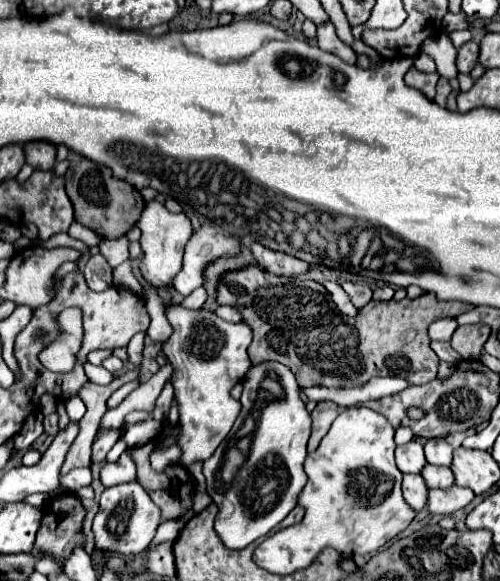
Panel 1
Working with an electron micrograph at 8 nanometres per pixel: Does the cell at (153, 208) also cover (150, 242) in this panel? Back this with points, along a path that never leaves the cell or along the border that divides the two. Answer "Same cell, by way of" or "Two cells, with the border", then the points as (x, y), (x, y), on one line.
Same cell, by way of (153, 225)

